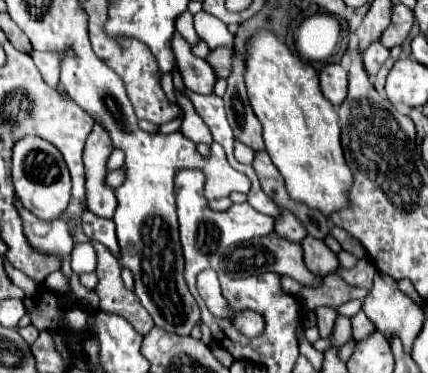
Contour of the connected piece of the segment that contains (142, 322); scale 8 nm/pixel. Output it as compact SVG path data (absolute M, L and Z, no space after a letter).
M92 242L92 246L98 254L96 274L100 282L96 286L96 294L100 298L100 310L124 316L140 334L148 334L154 328L154 320L142 308L140 300L136 300L136 294L124 286L118 258L114 258L114 254L100 242Z

